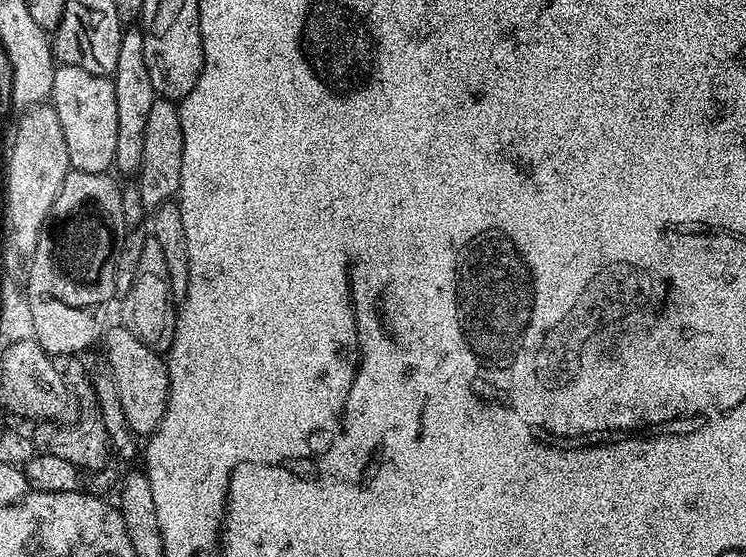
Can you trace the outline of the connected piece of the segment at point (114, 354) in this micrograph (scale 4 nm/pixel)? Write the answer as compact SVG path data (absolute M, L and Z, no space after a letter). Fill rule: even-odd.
M109 327L102 337L104 356L108 359L107 371L116 383L118 402L122 406L122 414L126 414L128 429L137 437L147 438L156 431L168 408L168 365L161 353L138 342L130 330L115 327Z

